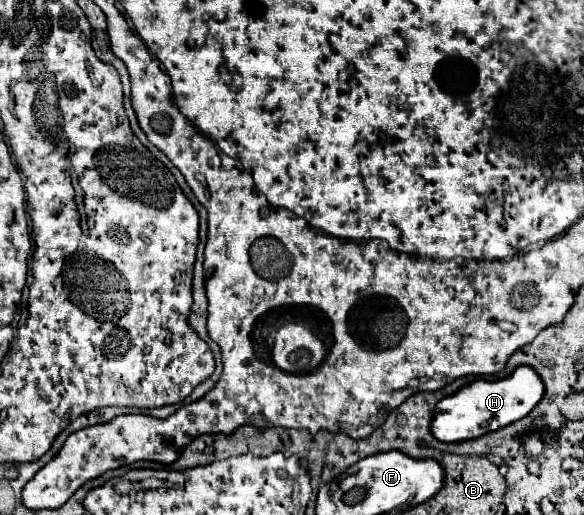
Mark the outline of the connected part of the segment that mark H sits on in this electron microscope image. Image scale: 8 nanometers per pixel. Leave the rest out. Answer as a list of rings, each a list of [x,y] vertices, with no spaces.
[[[518,365],[512,375],[500,381],[474,381],[454,395],[448,395],[436,405],[434,421],[430,425],[436,439],[444,443],[476,439],[488,431],[496,431],[508,423],[526,417],[544,397],[544,383],[528,365]]]

